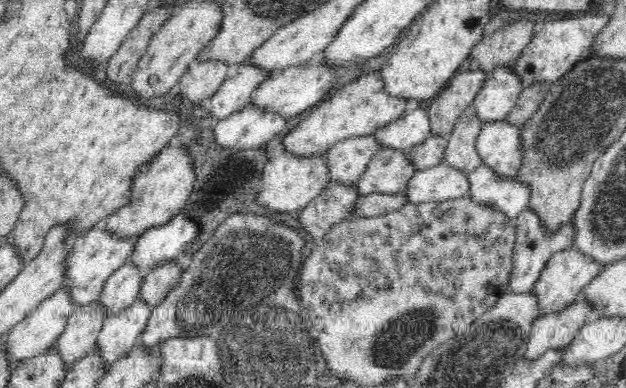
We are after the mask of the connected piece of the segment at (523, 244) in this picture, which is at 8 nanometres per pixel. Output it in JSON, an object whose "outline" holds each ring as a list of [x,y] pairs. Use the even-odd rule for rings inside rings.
{"outline":[[[526,208],[517,217],[514,226],[515,237],[513,248],[511,249],[511,270],[507,281],[508,289],[515,293],[532,292],[534,282],[538,279],[539,273],[548,261],[548,258],[552,256],[553,253],[571,247],[573,225],[571,225],[570,222],[566,223],[566,225],[562,225],[556,233],[547,235],[541,228],[541,223],[539,223],[539,219],[535,216],[535,213]]]}

